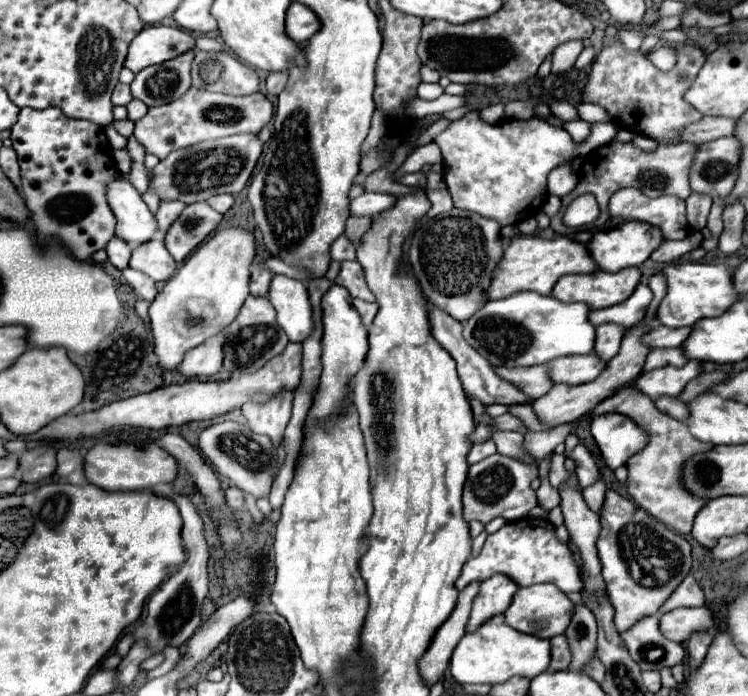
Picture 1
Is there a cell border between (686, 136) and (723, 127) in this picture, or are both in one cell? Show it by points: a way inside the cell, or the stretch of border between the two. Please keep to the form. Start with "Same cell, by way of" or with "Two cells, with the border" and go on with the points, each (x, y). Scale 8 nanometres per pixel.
Same cell, by way of (694, 128)

